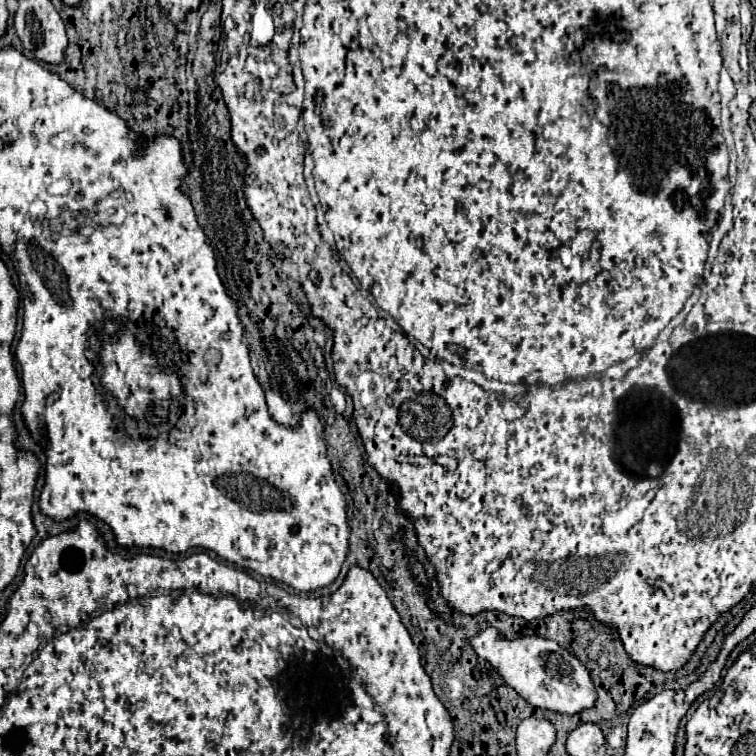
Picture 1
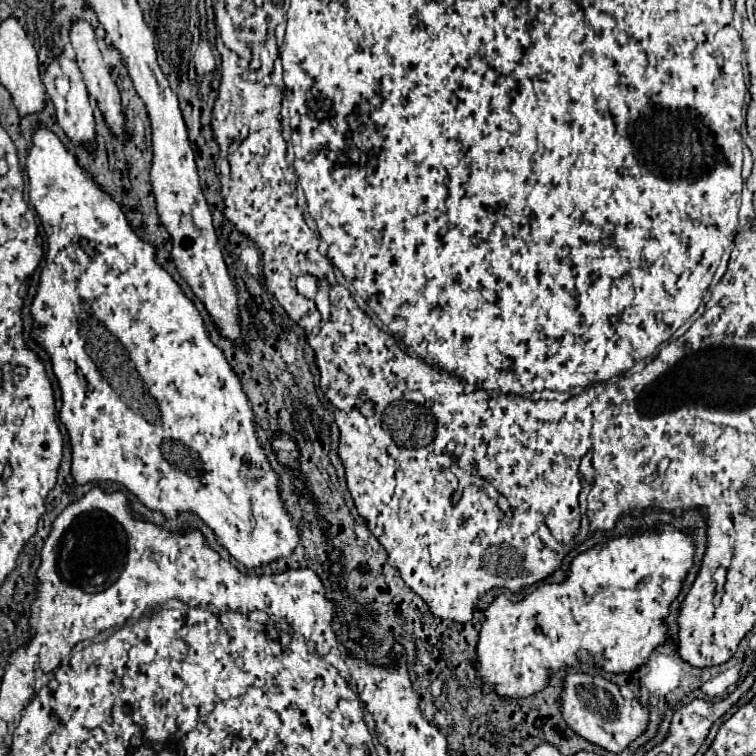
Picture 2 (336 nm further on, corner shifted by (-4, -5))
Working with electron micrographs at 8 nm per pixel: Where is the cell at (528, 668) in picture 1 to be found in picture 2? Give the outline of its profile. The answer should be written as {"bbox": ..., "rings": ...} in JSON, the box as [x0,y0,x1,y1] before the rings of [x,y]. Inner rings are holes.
{"bbox":[562,674,648,754],"rings":[[[568,674],[562,692],[562,716],[566,724],[590,744],[596,744],[612,754],[620,754],[648,728],[648,708],[638,700],[624,700],[618,686],[600,676]]]}

